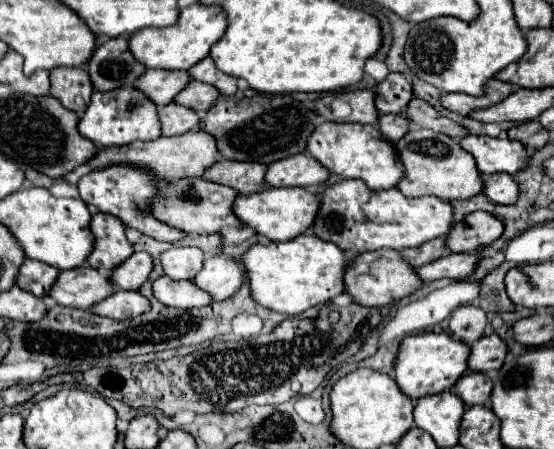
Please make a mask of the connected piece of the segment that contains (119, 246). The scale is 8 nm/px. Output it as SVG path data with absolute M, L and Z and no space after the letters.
M99 212L91 218L91 232L95 234L95 248L87 258L91 268L109 274L131 256L133 244L127 240L119 218Z

